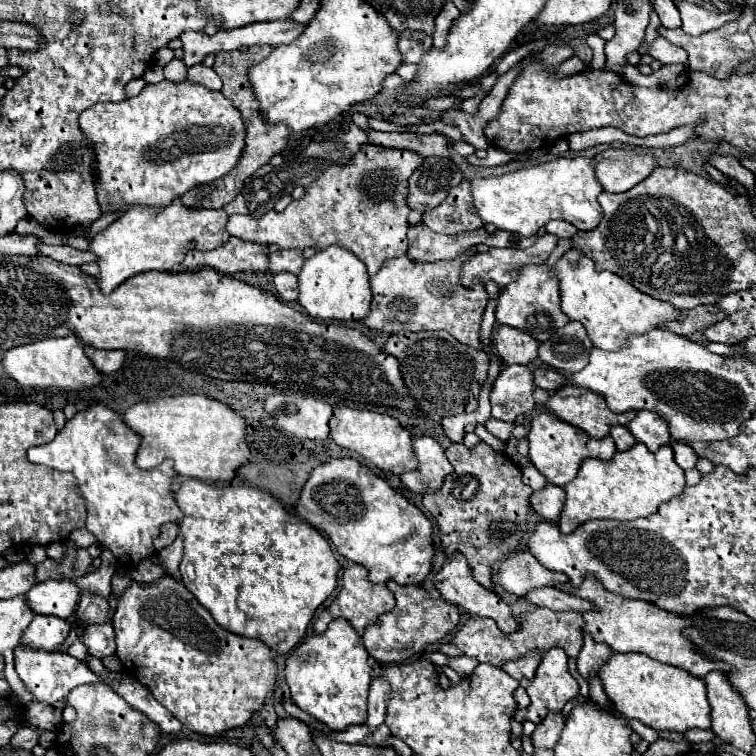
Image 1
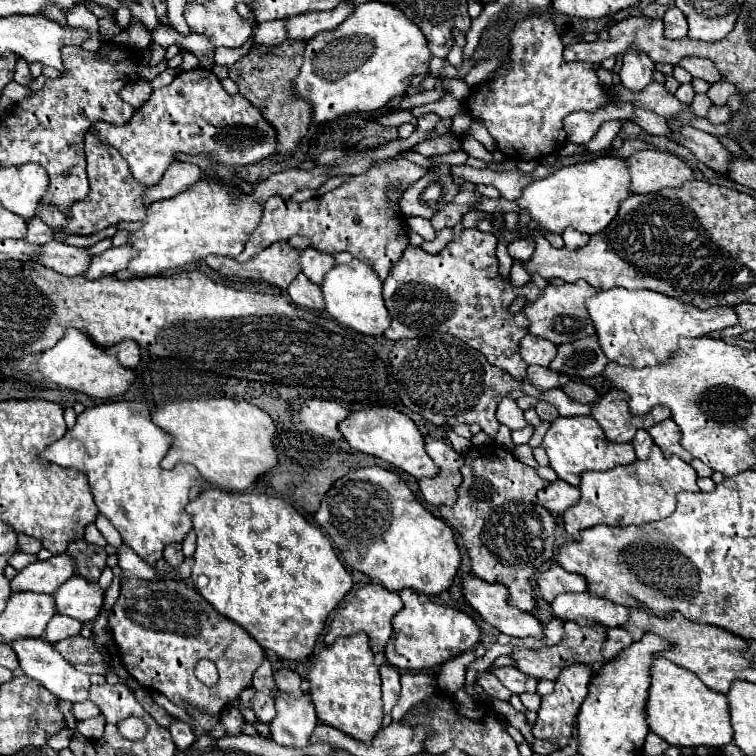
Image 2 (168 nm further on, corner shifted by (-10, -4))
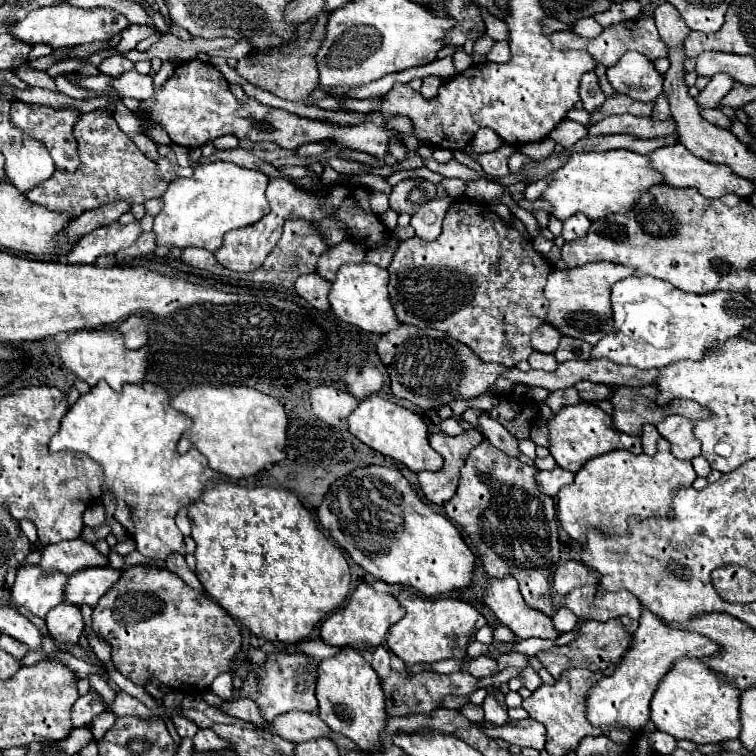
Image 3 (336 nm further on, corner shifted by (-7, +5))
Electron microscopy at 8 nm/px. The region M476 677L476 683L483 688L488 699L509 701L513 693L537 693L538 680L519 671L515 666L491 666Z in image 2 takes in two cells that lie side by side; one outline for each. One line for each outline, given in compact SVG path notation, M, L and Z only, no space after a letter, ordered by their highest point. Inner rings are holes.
M491 666L490 673L493 673L502 685L509 689L516 695L522 695L523 693L537 693L536 686L537 679L528 676L527 673L523 673L515 666Z
M490 670L481 672L476 676L476 683L483 688L483 691L486 693L488 699L499 699L504 701L509 701L512 696L512 692L509 689L506 689L498 678L490 673Z

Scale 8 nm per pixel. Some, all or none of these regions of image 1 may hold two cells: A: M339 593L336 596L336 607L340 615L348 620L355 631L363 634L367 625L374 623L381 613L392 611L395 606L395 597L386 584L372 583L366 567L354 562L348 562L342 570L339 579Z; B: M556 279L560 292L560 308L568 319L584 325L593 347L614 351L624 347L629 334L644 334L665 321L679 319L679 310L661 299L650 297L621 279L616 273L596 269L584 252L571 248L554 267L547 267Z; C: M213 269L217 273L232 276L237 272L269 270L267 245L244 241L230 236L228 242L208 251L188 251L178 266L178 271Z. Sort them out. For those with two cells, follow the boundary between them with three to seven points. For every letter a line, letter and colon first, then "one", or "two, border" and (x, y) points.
A: one
B: one
C: one

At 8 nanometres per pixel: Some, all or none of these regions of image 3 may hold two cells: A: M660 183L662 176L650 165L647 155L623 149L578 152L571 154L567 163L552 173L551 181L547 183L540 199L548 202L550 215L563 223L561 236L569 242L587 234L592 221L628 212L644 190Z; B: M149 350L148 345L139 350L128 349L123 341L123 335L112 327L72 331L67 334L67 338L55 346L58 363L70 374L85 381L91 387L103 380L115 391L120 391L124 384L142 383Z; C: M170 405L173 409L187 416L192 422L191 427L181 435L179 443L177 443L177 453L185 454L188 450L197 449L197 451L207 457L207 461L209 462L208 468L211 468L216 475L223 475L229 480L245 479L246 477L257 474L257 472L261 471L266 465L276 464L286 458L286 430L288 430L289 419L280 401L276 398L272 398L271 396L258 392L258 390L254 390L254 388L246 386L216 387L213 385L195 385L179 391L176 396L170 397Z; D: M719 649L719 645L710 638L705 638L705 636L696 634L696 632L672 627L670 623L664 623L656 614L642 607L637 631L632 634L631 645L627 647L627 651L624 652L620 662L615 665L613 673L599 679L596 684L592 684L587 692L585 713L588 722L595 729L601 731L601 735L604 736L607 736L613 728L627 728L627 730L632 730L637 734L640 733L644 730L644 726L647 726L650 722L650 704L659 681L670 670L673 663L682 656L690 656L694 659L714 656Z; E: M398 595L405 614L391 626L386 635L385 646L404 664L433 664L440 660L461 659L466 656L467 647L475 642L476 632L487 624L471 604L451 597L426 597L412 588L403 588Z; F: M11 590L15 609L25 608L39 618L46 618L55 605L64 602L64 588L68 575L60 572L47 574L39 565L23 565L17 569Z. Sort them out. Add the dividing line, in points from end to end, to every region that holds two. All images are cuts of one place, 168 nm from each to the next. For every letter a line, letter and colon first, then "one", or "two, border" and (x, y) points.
A: two, border (591, 221), (582, 212), (579, 212), (570, 215), (562, 222)
B: one
C: one
D: one
E: one
F: one

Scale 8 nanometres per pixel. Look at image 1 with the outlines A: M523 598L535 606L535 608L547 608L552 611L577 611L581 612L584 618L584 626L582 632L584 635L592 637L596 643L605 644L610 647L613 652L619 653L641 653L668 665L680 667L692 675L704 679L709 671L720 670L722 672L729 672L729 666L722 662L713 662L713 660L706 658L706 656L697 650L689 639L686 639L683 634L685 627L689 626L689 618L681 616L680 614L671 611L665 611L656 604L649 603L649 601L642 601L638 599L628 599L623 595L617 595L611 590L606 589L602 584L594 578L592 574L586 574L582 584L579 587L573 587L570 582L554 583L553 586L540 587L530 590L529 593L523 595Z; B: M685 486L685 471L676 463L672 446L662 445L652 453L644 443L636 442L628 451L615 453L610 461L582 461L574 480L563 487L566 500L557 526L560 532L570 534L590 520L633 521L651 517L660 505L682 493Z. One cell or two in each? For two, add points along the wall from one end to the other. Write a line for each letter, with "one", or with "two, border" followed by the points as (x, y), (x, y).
A: two, border (553, 586), (587, 600), (592, 607), (581, 612)
B: one

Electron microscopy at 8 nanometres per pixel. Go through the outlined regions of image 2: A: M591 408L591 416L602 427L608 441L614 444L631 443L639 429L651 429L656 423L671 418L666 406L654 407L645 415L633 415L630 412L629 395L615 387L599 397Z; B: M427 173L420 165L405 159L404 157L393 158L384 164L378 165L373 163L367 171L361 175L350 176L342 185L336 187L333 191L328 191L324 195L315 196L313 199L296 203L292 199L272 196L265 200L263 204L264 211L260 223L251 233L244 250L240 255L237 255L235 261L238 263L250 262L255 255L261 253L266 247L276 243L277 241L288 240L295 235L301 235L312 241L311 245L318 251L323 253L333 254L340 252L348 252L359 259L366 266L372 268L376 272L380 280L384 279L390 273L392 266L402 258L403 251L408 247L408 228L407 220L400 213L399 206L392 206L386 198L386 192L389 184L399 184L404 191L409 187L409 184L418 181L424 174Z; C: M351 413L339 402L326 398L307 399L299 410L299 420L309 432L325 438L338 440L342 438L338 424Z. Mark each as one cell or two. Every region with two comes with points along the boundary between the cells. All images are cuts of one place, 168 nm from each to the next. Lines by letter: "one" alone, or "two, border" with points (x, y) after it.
A: one
B: one
C: one

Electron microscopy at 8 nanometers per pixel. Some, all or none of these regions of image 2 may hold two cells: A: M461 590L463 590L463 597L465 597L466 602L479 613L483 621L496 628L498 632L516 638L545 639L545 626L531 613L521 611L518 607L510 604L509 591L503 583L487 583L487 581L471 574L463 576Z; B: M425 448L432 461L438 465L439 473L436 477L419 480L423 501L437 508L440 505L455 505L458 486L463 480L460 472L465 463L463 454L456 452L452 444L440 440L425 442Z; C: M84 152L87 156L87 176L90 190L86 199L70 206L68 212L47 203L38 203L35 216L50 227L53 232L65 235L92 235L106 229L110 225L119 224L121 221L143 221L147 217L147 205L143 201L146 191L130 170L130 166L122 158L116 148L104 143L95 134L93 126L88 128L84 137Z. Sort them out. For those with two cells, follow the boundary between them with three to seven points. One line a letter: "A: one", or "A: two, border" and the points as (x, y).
A: one
B: one
C: one

